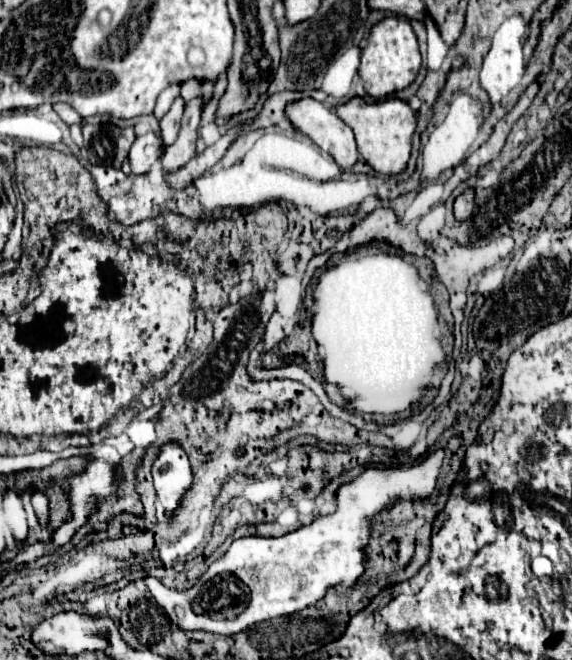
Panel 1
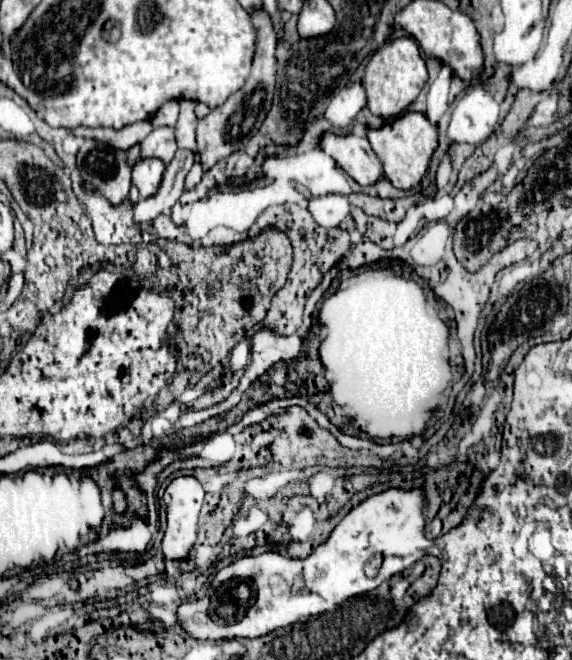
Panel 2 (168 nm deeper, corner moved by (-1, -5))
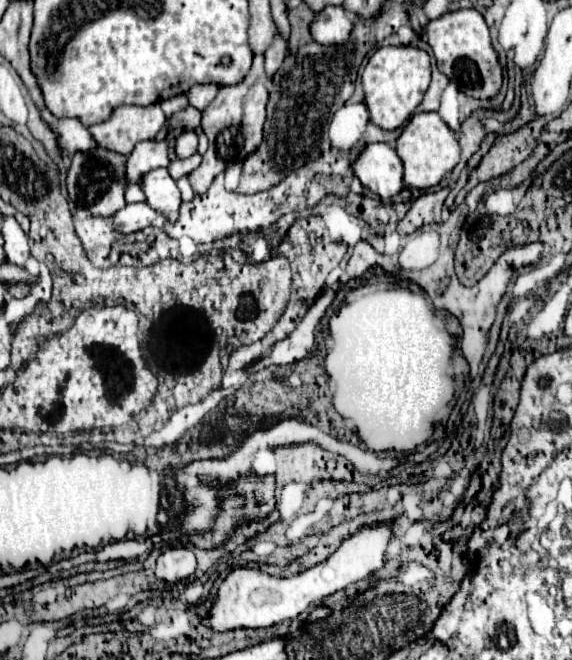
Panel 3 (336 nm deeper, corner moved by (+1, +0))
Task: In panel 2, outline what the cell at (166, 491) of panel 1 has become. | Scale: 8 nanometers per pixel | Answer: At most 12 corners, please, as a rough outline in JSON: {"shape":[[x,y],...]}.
{"shape":[[176,478],[166,494],[166,560],[188,560],[204,488]]}

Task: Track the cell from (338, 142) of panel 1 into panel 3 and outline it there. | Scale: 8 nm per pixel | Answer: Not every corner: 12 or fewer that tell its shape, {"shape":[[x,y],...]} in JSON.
{"shape":[[368,143],[354,175],[382,199],[396,195],[402,161],[386,143]]}

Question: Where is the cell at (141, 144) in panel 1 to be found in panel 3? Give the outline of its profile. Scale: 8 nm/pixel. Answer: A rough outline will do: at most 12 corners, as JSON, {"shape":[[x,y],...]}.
{"shape":[[168,169],[148,171],[140,185],[152,209],[176,221],[180,191]]}

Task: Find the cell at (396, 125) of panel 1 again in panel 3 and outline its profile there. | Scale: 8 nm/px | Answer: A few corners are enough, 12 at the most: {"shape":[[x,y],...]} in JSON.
{"shape":[[416,113],[396,139],[404,185],[434,187],[460,159],[438,113]]}

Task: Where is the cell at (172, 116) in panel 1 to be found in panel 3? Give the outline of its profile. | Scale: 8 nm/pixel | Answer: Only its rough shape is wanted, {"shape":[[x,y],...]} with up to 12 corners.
{"shape":[[170,135],[140,141],[128,157],[128,183],[170,165]]}

